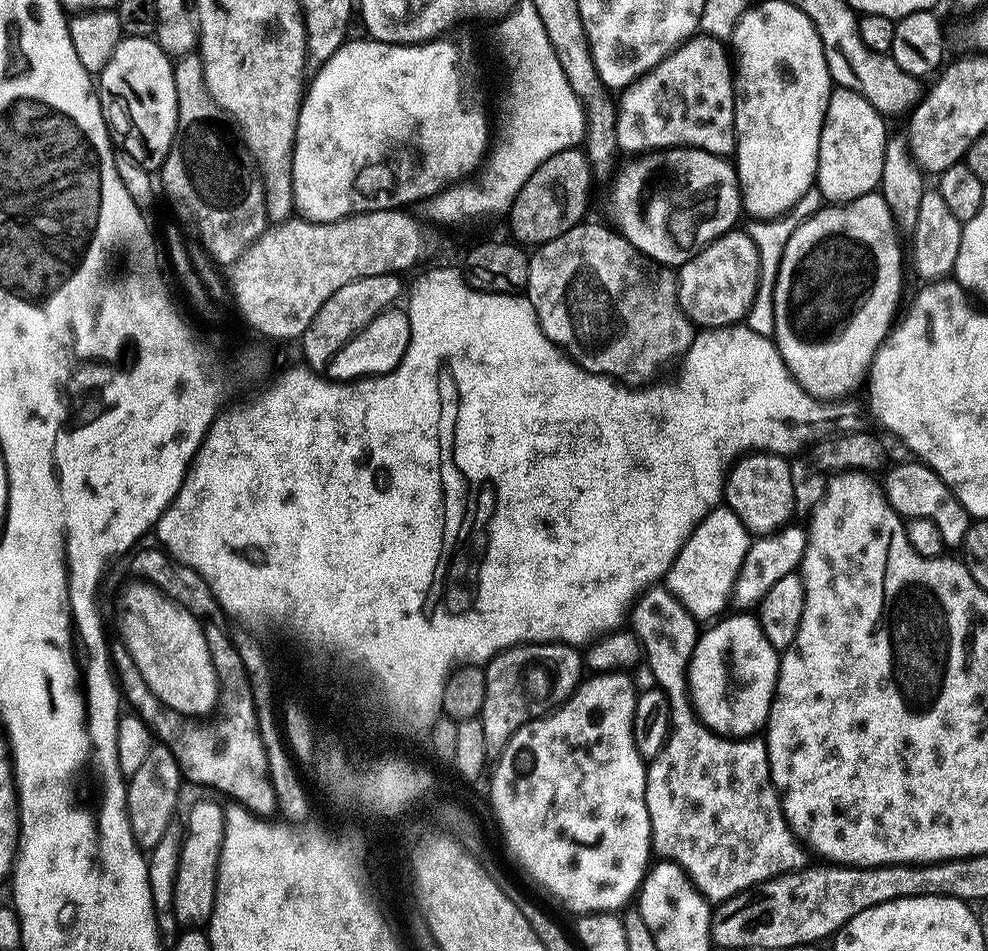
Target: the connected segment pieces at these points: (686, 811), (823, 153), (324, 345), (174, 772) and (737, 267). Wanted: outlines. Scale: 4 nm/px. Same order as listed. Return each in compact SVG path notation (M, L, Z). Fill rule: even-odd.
M648 586L636 597L630 608L630 620L632 616L632 625L630 631L636 637L637 643L642 649L643 659L648 660L648 668L652 671L655 687L666 694L668 705L670 706L670 718L668 723L670 731L668 739L664 742L664 748L658 755L651 757L650 763L647 765L646 771L648 781L646 782L646 806L648 807L648 817L650 818L650 826L652 827L652 847L651 851L656 852L657 857L663 858L665 861L677 864L680 868L687 872L692 883L709 902L723 902L731 899L738 892L746 892L749 888L756 887L757 884L764 884L767 880L773 880L775 876L784 876L787 872L799 872L805 867L804 860L805 849L802 847L801 841L796 839L792 829L788 826L788 819L784 816L782 807L782 796L775 784L772 782L772 771L768 765L768 745L760 738L729 738L726 736L717 736L712 729L708 728L700 717L696 714L696 709L692 706L692 698L688 690L688 663L692 660L692 652L696 649L696 641L698 639L698 621L684 609L678 602L678 598L672 592L668 591L664 586Z
M840 86L828 97L824 125L818 146L818 166L815 187L819 188L823 199L832 206L843 206L862 198L868 192L879 189L882 178L882 162L886 154L886 142L890 129L884 125L885 117L852 86Z
M378 274L370 278L358 278L342 290L330 294L322 302L322 310L314 314L310 326L306 326L302 337L304 343L303 363L313 370L327 369L331 359L338 354L344 344L350 342L367 324L380 314L391 309L400 296L401 277L396 274Z
M153 743L150 754L134 774L127 777L128 790L128 821L136 845L141 850L151 850L162 842L162 838L173 827L172 815L176 812L176 802L180 798L180 763L170 754L170 750L163 744Z
M729 230L679 265L676 298L684 315L701 329L736 326L745 319L751 307L759 278L759 254L754 242L747 231Z

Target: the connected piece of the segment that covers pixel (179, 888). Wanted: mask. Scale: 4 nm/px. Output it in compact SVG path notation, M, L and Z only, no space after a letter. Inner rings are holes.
M200 800L188 812L188 833L180 841L180 857L174 882L172 909L177 925L184 930L200 930L212 919L216 905L216 875L224 845L224 808L212 800Z

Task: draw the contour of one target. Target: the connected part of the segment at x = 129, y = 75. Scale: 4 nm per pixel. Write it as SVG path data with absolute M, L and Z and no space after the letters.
M124 36L120 45L110 54L110 62L98 73L98 95L100 109L104 112L104 121L119 151L130 154L134 162L149 170L164 167L164 160L176 136L176 91L174 90L173 61L167 52L146 36Z

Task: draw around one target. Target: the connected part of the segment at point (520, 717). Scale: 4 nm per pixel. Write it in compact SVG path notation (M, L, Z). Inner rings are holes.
M559 642L518 644L495 653L484 668L485 702L478 715L488 753L499 754L520 727L559 708L576 691L582 679L580 668L582 672L581 653Z

